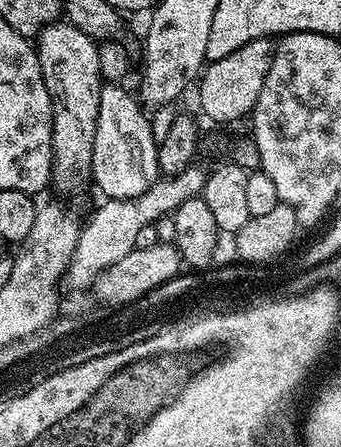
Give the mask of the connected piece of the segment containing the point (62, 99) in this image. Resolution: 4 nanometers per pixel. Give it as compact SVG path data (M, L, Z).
M62 19L45 25L36 38L40 71L44 75L54 112L54 162L50 168L50 179L52 189L66 197L78 197L92 185L96 160L96 119L100 115L100 91L104 84L100 75L98 47L99 42L94 38L84 35L84 31Z

